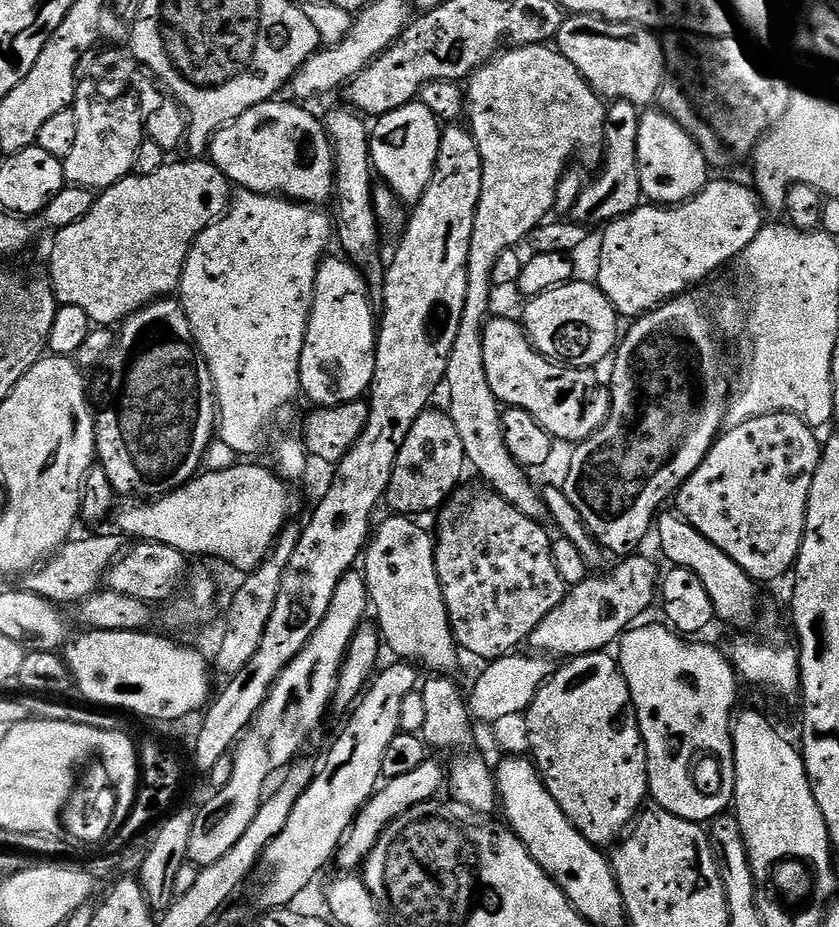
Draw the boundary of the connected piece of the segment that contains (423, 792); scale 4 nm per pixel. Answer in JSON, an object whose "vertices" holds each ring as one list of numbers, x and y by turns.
{"vertices":[[432,758,425,759,422,766,418,766,418,770,414,770,410,774,402,774,402,778,394,778,387,782,381,783,373,792,372,796,365,802,364,807,353,820,351,828,348,829,348,835,340,841,338,849,338,860,340,856,341,869,356,870,363,865,364,859,370,854,370,850,374,850,374,846,378,842,378,838,386,830,386,826,390,826,390,822,394,822,406,810,410,810,415,804,423,804,431,801,432,796,439,788,443,789,446,784,446,768,440,765,438,761]]}

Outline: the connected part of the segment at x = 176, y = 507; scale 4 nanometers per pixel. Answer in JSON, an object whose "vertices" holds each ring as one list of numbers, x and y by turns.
{"vertices":[[240,462,235,468,221,472,204,472,188,481,165,496,157,496,147,502,140,502,137,508,124,508,117,511,116,524,125,537,135,538,140,542,151,542,162,546,174,546,174,550,183,552,185,557,213,556,216,560,225,560,233,564,240,574,247,574,258,568,268,555,277,536,285,524,293,519,292,507,296,500,288,493,289,485,282,482,279,475,267,472,264,468,252,464,256,462]]}

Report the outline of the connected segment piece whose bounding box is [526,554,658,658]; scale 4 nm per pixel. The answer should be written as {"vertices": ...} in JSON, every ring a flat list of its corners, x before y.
{"vertices":[[632,554,621,559,617,563,620,565,602,580,589,578,581,584,575,585,565,595,564,601,558,606,554,606,554,610,550,610,550,614,546,614,546,618,542,618,542,622,538,622,536,629,528,635,527,647,532,647,529,649,540,654,553,652,556,656,571,658,573,656,585,656,591,652,605,651,609,647,607,644,615,645,620,637,639,621,636,619,651,606,652,600,654,604,658,596,658,572,656,576,655,566,646,557,636,555,640,554]]}

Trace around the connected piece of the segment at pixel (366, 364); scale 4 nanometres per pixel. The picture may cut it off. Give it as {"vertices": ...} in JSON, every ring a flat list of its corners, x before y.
{"vertices":[[325,259,316,269,300,355,300,386,316,406,359,400,371,389,374,378,378,320,366,300,363,275,347,259,339,259]]}

